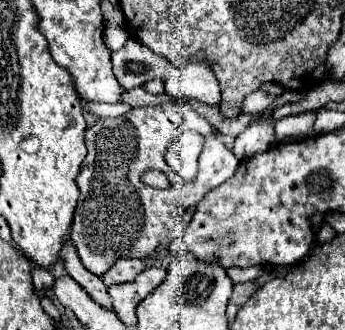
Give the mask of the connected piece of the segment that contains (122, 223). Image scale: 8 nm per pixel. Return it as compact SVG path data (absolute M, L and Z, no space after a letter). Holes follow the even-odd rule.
M168 101L132 109L122 117L102 117L94 127L86 129L88 155L76 179L80 199L72 223L72 243L84 267L96 275L104 275L118 259L146 259L160 241L180 225L184 213L194 207L212 187L230 179L238 167L234 153L216 137L214 127L198 115L186 101ZM182 131L198 131L204 135L204 149L198 159L198 177L186 181L164 159L166 149ZM146 169L162 171L172 187L154 189L140 181Z

